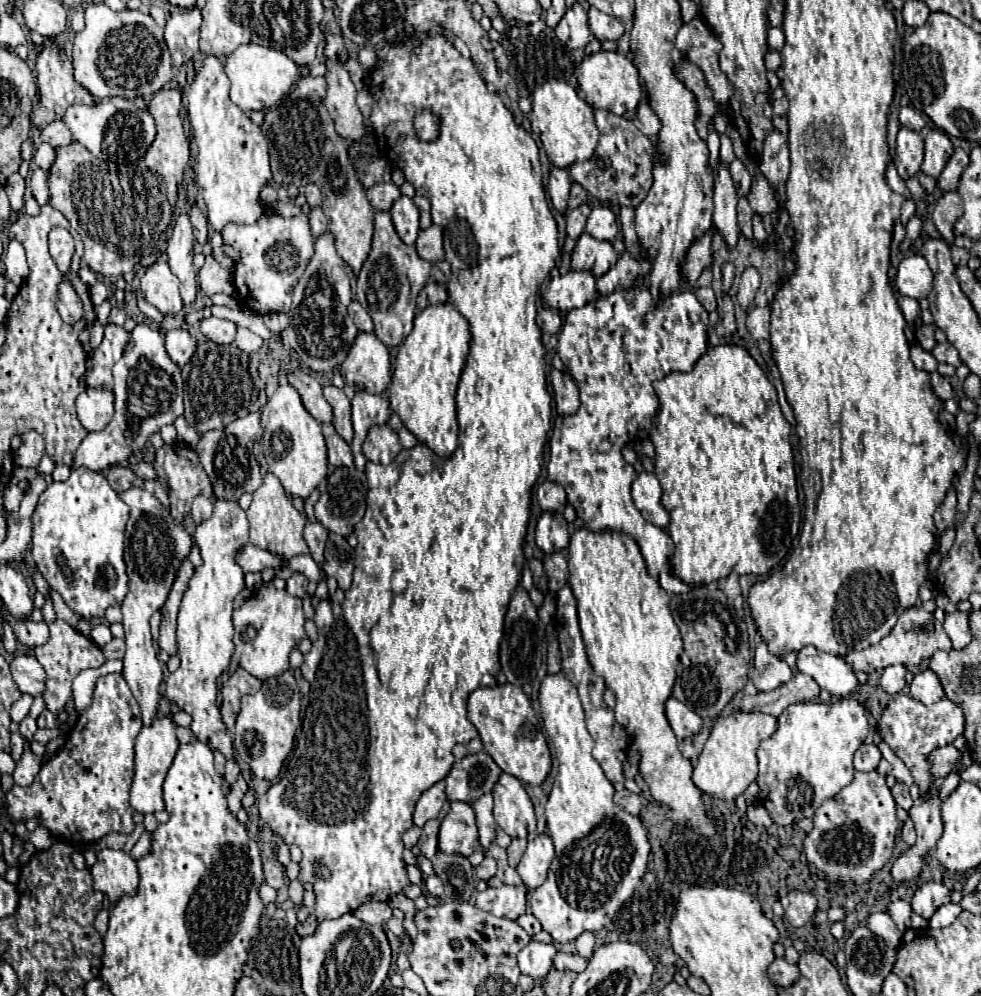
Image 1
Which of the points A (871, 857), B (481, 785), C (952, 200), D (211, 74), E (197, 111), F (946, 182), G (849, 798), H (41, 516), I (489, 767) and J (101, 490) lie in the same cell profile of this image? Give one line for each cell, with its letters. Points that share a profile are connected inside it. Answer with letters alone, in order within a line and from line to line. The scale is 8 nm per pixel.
A G
B I
C
D E
F
H J

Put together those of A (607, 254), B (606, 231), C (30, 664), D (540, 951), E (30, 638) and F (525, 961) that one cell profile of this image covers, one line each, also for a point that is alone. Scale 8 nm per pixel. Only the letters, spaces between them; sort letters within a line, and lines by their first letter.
A
B
C
D F
E

